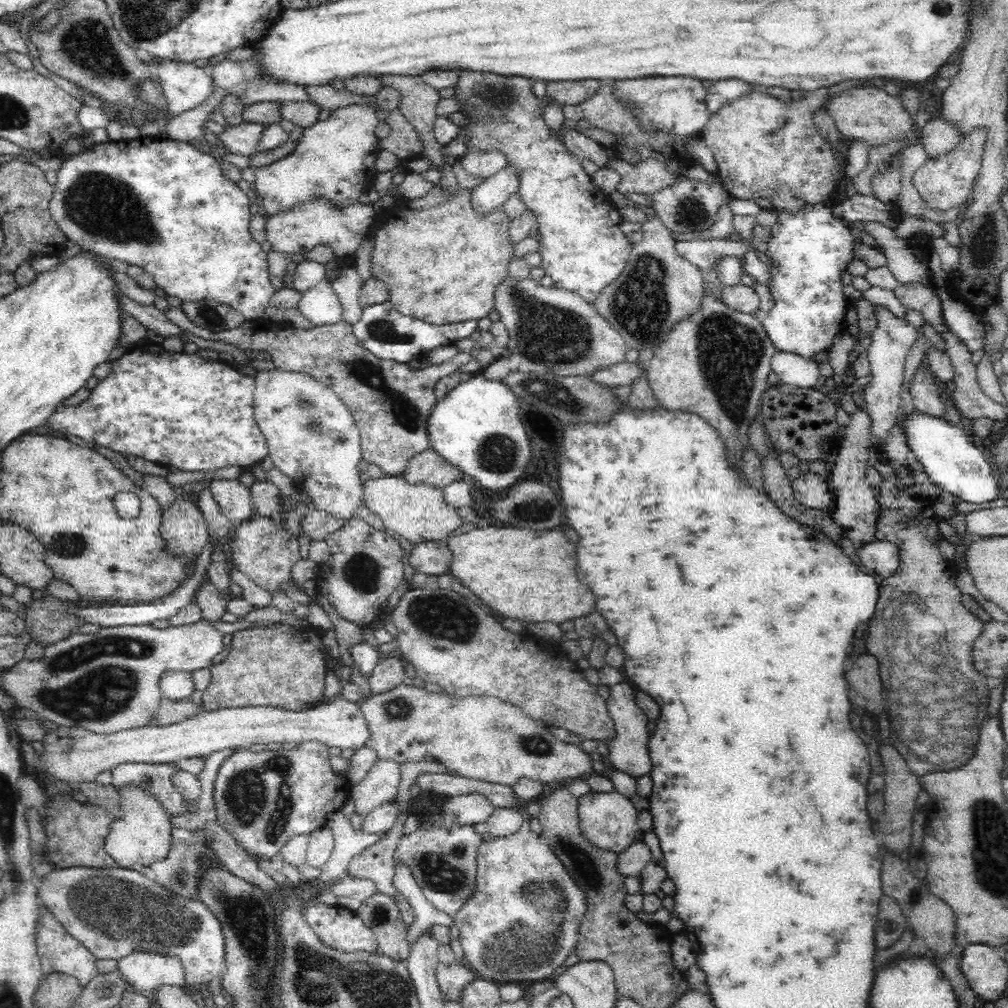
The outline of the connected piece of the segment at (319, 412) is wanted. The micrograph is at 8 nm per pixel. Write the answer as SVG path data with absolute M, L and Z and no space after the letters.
M288 373L282 380L255 380L254 418L267 440L275 468L293 478L296 487L309 493L310 509L327 512L337 520L350 521L358 516L363 502L363 484L358 464L361 460L360 431L348 407L324 384L306 373Z

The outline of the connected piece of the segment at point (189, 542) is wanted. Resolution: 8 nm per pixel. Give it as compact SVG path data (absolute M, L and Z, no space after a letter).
M180 492L172 506L163 510L160 533L167 541L168 552L184 556L202 553L209 533L193 496Z

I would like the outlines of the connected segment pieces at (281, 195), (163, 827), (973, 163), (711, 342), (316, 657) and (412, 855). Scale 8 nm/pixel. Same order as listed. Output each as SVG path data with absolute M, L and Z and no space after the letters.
M365 104L333 110L326 120L304 128L292 155L254 169L256 191L252 195L262 198L269 216L314 197L326 197L340 209L350 203L360 203L360 195L373 186L373 177L378 172L374 164L380 152L379 139L374 133L378 123L376 111Z
M128 783L116 789L119 806L104 842L106 852L117 866L125 869L129 869L132 864L148 866L154 861L165 859L172 839L170 834L172 826L163 803L139 784Z
M974 129L948 154L942 158L927 158L925 163L914 172L913 185L922 198L934 203L936 211L945 211L968 203L972 196L974 178L981 168L982 156L986 143L986 129Z
M704 289L702 306L698 312L678 322L653 351L653 357L646 363L646 378L661 407L670 413L692 413L703 418L720 435L725 456L732 469L742 473L742 454L751 448L748 430L752 420L758 417L762 395L770 387L766 382L768 374L772 372L770 359L777 353L760 316L729 310L721 298L709 296Z
M284 624L234 632L229 654L210 666L210 684L202 694L203 710L270 706L303 711L318 705L318 700L325 699L324 678L328 671L328 653L320 634L314 629L295 629Z
M448 810L442 816L442 820L430 830L419 830L418 827L414 832L400 836L400 842L394 850L394 866L399 862L406 864L428 902L440 912L454 916L468 902L468 898L476 894L476 852L482 842L481 834L475 831L473 825L461 825Z

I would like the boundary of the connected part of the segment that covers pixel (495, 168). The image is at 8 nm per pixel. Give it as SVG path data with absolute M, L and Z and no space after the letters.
M468 149L461 161L464 170L470 176L476 176L486 180L506 167L506 155L498 150Z

